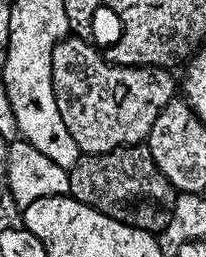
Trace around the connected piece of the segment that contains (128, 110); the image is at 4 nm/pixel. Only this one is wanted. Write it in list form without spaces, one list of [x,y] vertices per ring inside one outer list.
[[[67,35],[57,44],[53,52],[53,86],[55,87],[55,103],[59,107],[59,115],[63,115],[63,123],[67,123],[67,131],[71,131],[71,139],[75,139],[75,143],[81,148],[82,154],[86,153],[106,153],[112,149],[118,149],[121,145],[140,145],[146,140],[151,131],[151,127],[155,123],[155,119],[159,119],[159,111],[163,111],[163,107],[167,107],[167,103],[175,100],[179,93],[178,78],[173,78],[168,68],[160,69],[154,65],[117,65],[113,61],[109,61],[101,53],[101,50],[93,44],[92,40],[78,37],[76,35]]]

